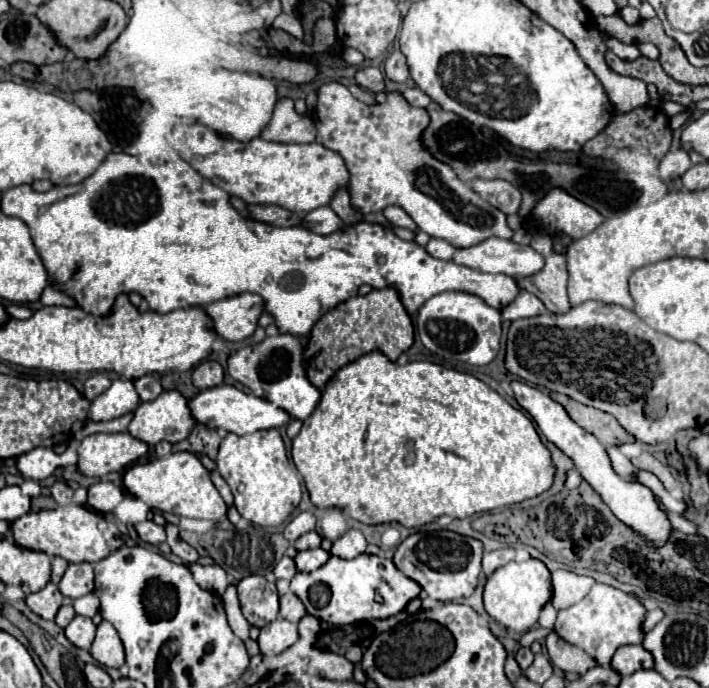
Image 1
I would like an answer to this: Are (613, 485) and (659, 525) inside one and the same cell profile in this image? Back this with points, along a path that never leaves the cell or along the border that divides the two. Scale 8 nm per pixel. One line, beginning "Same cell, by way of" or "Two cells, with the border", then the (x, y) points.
Same cell, by way of (639, 505)

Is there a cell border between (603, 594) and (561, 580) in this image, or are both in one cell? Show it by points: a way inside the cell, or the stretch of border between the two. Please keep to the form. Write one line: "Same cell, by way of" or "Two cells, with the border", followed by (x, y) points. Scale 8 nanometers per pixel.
Two cells, with the border (558, 610), (566, 609), (566, 607), (570, 607), (570, 605), (574, 605), (574, 603), (584, 599), (594, 585)

